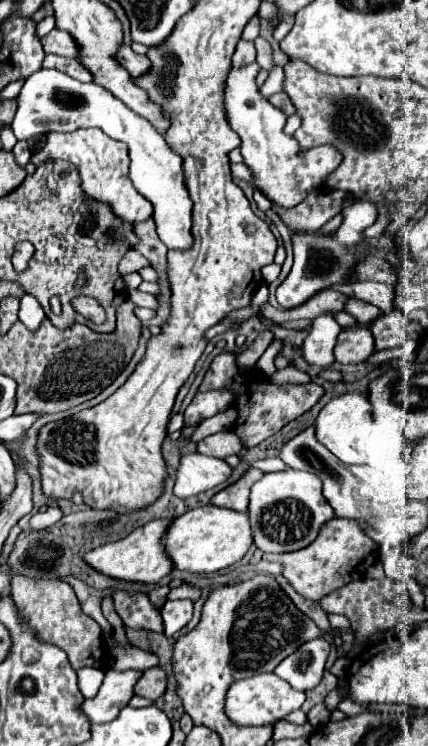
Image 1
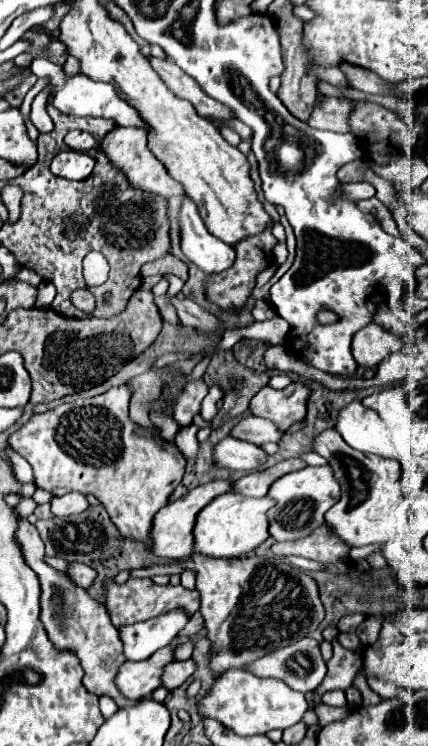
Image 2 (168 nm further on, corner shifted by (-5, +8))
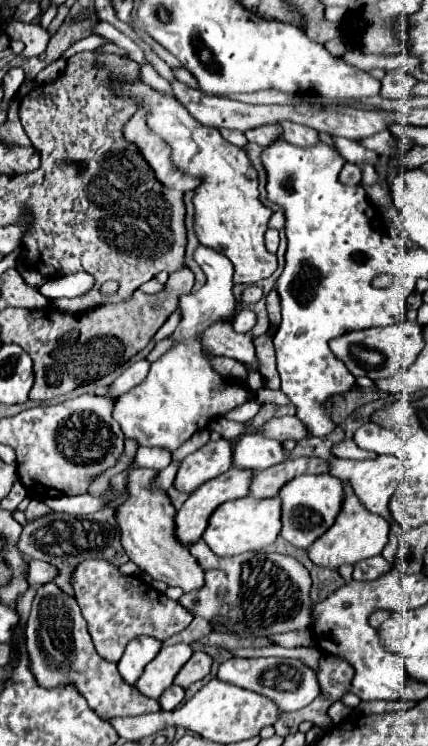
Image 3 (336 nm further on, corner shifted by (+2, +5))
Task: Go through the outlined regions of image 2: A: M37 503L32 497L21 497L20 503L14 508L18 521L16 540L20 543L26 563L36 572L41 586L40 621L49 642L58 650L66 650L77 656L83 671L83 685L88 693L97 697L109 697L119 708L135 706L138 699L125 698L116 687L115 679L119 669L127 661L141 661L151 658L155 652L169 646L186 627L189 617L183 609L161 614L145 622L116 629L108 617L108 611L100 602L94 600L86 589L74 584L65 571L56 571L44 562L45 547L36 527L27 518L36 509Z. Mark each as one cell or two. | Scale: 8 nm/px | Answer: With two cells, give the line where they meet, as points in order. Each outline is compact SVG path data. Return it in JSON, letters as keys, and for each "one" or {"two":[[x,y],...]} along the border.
{"A":{"two":[[119,629],[118,634],[122,642],[123,654],[127,660]]}}

